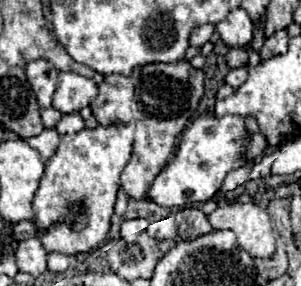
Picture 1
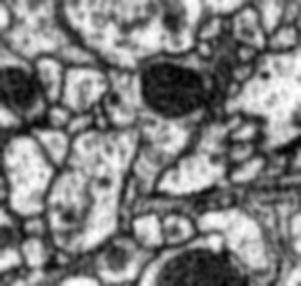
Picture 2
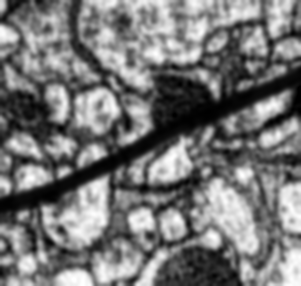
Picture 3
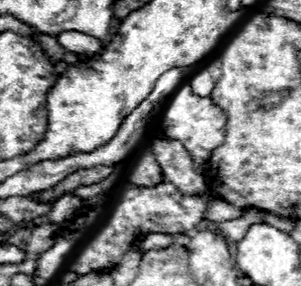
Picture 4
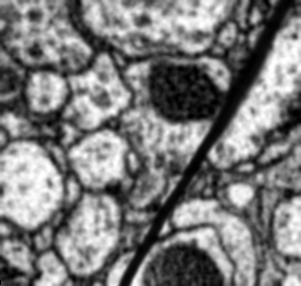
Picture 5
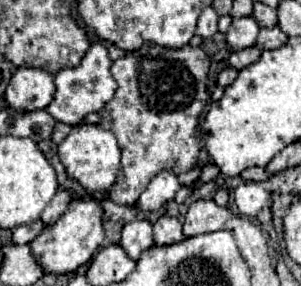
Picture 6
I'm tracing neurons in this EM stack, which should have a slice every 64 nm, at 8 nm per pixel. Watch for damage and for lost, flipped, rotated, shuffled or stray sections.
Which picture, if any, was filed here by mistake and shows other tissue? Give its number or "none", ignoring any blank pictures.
4

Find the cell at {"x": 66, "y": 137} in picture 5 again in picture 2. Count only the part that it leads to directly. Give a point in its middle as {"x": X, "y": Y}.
{"x": 57, "y": 117}

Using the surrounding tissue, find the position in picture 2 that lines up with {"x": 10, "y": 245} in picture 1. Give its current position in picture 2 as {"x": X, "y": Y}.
{"x": 22, "y": 239}

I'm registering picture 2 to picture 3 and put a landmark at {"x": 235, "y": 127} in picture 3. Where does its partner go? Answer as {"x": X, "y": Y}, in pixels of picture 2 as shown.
{"x": 250, "y": 157}

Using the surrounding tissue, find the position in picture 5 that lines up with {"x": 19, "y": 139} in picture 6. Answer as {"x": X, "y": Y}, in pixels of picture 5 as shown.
{"x": 29, "y": 143}

